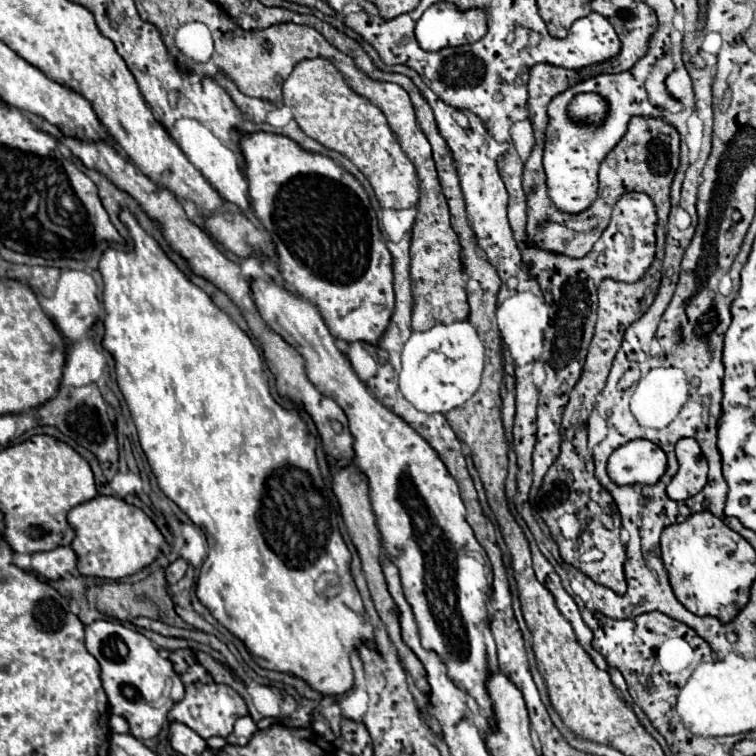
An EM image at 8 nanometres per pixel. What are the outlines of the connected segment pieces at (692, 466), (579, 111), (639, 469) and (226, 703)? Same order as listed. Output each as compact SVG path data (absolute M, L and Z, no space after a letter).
M681 439L675 445L679 471L667 485L667 495L673 501L685 501L699 493L707 479L707 461L695 439Z
M583 95L581 99L575 99L571 101L569 105L569 111L573 117L585 117L593 123L601 123L605 113L607 113L607 103L603 97L599 95Z
M633 439L621 445L609 459L607 471L617 485L651 485L667 467L665 453L647 439Z
M191 683L191 685L185 685L185 697L171 707L171 711L167 713L167 719L183 723L189 729L193 729L199 737L209 739L215 735L229 737L235 721L241 717L247 717L247 715L249 715L249 709L247 709L243 697L233 687L219 685L219 683L211 683L211 685Z

